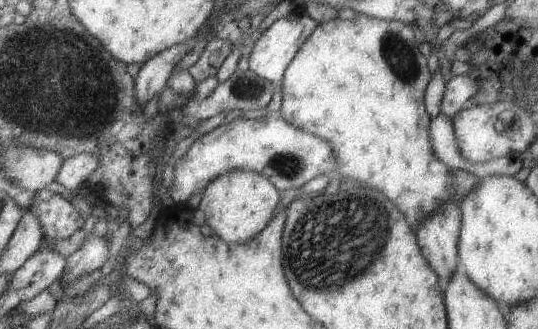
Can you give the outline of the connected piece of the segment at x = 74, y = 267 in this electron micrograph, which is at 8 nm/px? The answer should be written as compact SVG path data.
M90 231L83 245L64 258L66 268L64 274L60 277L60 286L65 287L81 275L99 269L108 258L107 251L108 243L103 237L98 237Z

